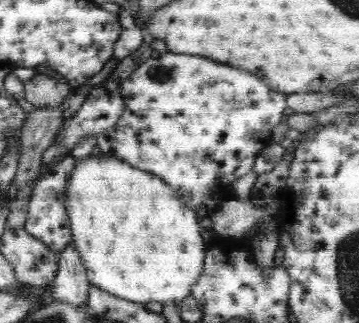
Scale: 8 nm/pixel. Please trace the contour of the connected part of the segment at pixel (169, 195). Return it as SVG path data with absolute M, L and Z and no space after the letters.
M105 155L88 156L83 160L76 161L71 182L67 186L67 211L71 216L72 222L72 243L77 249L77 253L83 260L83 266L86 269L88 282L99 289L109 292L110 295L117 296L118 299L129 300L130 303L145 305L149 300L155 302L184 302L189 298L191 286L195 284L204 270L204 258L206 256L207 237L201 227L199 227L199 219L195 213L176 195L173 187L162 182L157 175L149 174L135 167L129 166L127 163L120 162L117 158L106 158Z

